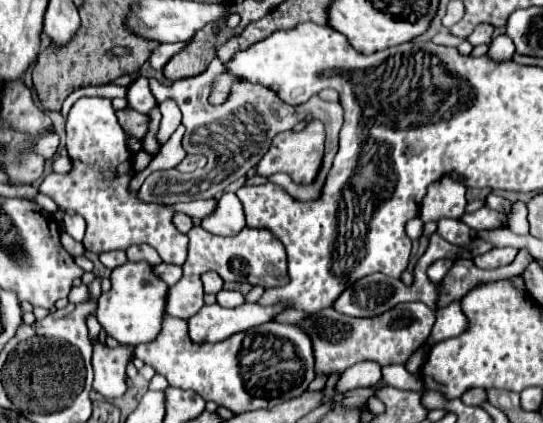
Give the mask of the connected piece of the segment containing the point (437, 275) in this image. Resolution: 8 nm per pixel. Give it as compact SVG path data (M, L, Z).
M439 259L439 261L431 263L427 269L427 275L431 277L431 281L441 281L447 275L447 271L451 269L451 263L453 263L451 259Z

